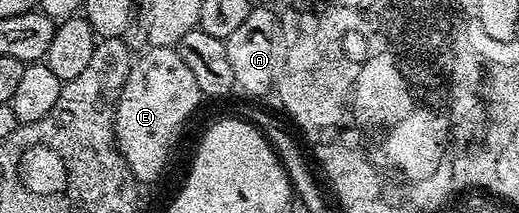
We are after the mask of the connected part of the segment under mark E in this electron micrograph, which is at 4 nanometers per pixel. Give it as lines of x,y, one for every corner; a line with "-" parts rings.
155,45
146,50
142,57
140,54
134,60
121,92
115,98
117,109
112,110
113,130
117,133
117,150
123,155
127,167
133,172
138,183
160,179
161,172
173,153
173,144
176,143
181,128
188,123
189,116
200,107
201,101
203,102
199,83
195,83
195,74
191,72
191,67
187,67
187,63
183,63
176,48

